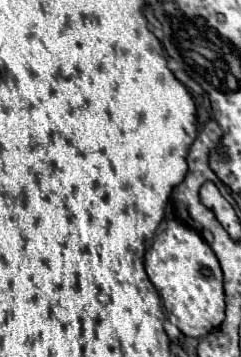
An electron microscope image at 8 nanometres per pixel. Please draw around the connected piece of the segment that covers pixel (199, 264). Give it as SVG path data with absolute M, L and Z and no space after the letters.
M169 221L167 229L155 235L153 245L145 253L145 271L149 275L149 281L159 291L167 317L173 325L179 327L179 331L187 337L205 337L209 331L217 329L225 319L225 299L223 299L223 273L219 267L219 261L213 253L213 249L189 227L179 225L177 221Z

